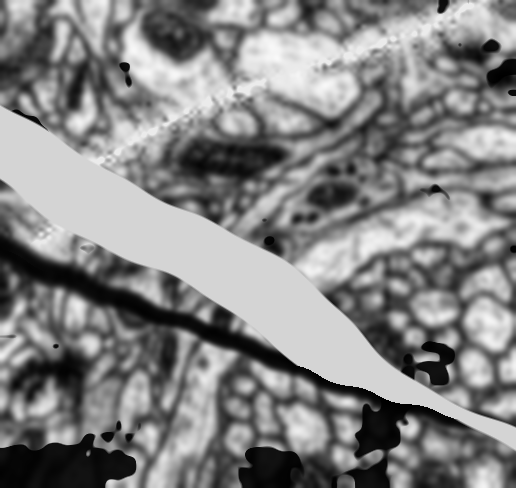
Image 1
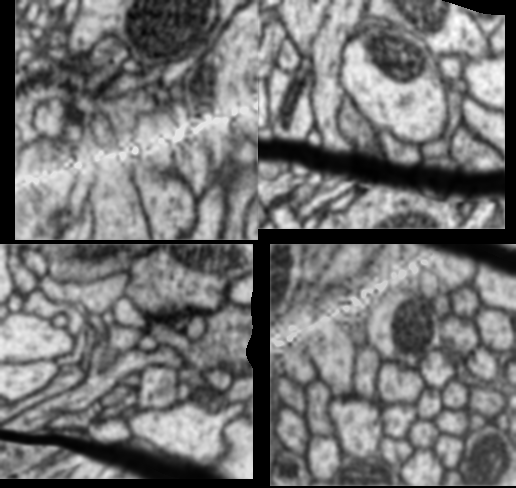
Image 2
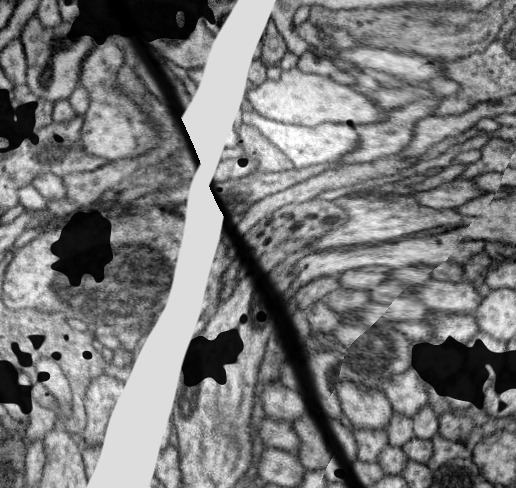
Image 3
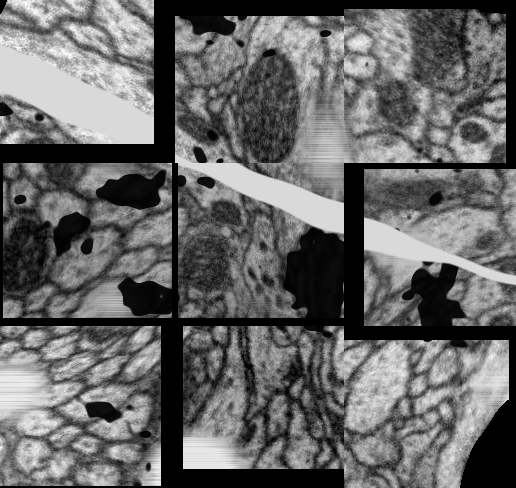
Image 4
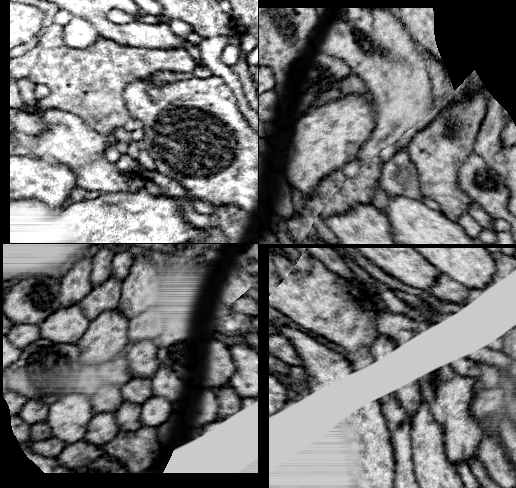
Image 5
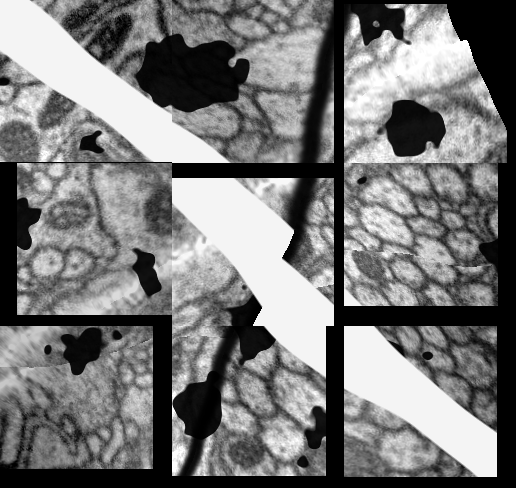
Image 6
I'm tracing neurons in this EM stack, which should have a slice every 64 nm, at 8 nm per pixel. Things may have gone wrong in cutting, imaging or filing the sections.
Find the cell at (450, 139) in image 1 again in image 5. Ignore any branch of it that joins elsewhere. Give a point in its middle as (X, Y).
(440, 484)

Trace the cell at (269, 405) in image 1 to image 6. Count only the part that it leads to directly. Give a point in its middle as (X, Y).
(252, 390)

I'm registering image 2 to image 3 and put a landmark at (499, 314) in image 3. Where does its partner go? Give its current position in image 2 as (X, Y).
(491, 281)

